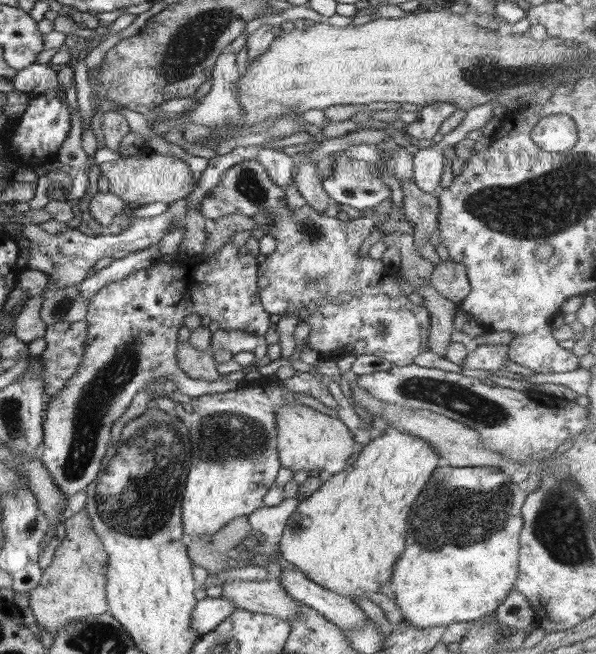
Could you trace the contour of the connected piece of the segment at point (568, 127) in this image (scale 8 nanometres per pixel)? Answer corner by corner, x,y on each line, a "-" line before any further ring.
554,114
542,118
531,137
546,153
564,153
577,143
577,125
565,114

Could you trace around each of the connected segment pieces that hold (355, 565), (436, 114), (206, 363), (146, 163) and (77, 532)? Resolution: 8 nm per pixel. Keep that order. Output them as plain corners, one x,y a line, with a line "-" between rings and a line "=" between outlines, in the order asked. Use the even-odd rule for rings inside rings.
390,426
384,433
376,433
367,446
359,446
357,448
356,455
349,461
344,470
334,475
324,475
324,480
321,486
318,487
318,490
315,490
310,496
307,496
298,503
296,510
294,510
290,518
288,518
282,538
277,545
278,551
290,564
294,564
310,581
324,587
326,590
331,590
349,599
369,598
371,592
378,592
380,590
381,583
390,581
394,565
406,548
404,542
406,542
406,530
408,530
410,510
412,510
417,496
422,492
423,486
426,486
432,471
441,463
443,463
443,461
434,453
434,449
418,436
412,437
=
436,102
422,107
417,112
418,120
406,124
403,132
410,134
412,141
430,140
438,134
444,120
456,109
458,109
457,106
446,102
=
178,342
176,358
180,369
190,380
199,380
207,384
222,381
222,375
216,370
213,353
196,350
190,342
=
145,154
145,159
135,159
135,155
128,158
118,158
109,162
104,162
100,165
101,172
109,180
109,191
112,194
117,194
126,203
138,203
140,205
147,205
150,203
163,202
169,205
170,203
187,198
189,194
195,189
190,179
193,174
188,168
187,164
182,160
178,160
177,156
155,156
=
82,509
63,523
66,537
55,549
51,564
43,570
40,584
29,592
29,606
38,621
38,628
51,632
53,636
66,623
109,610
106,599
109,554
94,530
90,514

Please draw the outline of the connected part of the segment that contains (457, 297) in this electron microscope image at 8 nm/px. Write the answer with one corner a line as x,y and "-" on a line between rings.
442,261
436,265
429,278
433,288
456,305
464,302
471,289
467,268
454,261

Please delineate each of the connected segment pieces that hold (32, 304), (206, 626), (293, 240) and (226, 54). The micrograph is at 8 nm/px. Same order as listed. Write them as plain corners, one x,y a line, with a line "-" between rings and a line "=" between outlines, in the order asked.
40,291
33,295
32,299
28,301
20,314
15,319
15,336
24,343
31,343
32,341
44,337
47,325
40,319
41,303
44,301
46,291
=
205,597
198,600
191,614
191,627
199,635
206,634
222,624
235,610
236,605
228,599
=
243,160
238,164
232,166
232,168
228,168
222,173
221,178
219,179
219,183
207,192
206,198
201,200
200,209
202,216
206,218
207,222
210,225
225,214
234,214
234,213
242,213
246,216
253,217
258,213
266,213
269,216
271,222
269,222
269,230
268,234
271,234
277,240
277,247
274,249
274,252
271,252
267,255
266,260
264,262
259,263
257,268
258,273
258,288
259,288
259,296
260,301
262,301
262,307
264,307
264,311
268,313
268,315
280,315
280,316
298,316
302,322
306,322
308,326
310,326
310,335
304,340
306,346
308,346
311,350
318,351
320,360
330,361
337,360
341,358
342,354
349,354
351,352
352,355
365,355
365,354
373,354
382,358
384,360
388,360
392,365
395,366
409,366
414,363
414,358
418,356
418,354
422,354
423,352
428,351
428,333
430,333
430,324
431,318
429,316
428,310
424,306
418,306
418,304
414,304
408,300
408,297
400,290
400,285
398,282
398,277
400,276
400,269
395,265
382,263
380,259
372,259
368,255
366,257
362,257
362,259
358,258
358,249
360,248
362,242
366,240
366,237
375,229
376,221
373,217
358,217
354,219
349,219
348,221
342,221
337,217
328,217
326,214
320,214
318,210
316,210
312,206
304,205
298,209
298,211
290,211
288,209
286,197
285,197
285,189
277,184
274,184
272,180
270,180
269,174
267,170
262,166
261,162
258,160
=
228,50
220,53
216,64
212,68
212,87
206,96
202,98
202,102
192,112
182,113
180,118
152,121
151,129
154,131
154,134
162,135
172,130
175,126
184,129
186,124
198,124
198,126
215,128
215,126
225,126
225,124
231,124
233,120
239,120
240,115
242,115
242,108
240,108
240,102
238,102
237,84
241,79
242,70
236,65
236,56
236,53
230,53

